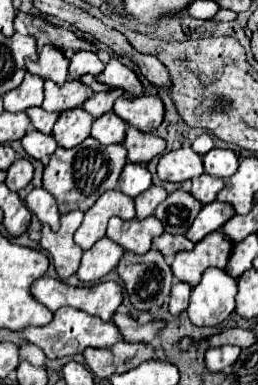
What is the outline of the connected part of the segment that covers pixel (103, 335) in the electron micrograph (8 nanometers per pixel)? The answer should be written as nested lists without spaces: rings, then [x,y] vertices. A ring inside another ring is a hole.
[[[61,307],[53,315],[53,321],[49,325],[29,327],[27,331],[23,331],[23,335],[33,345],[41,347],[49,359],[57,359],[57,357],[65,357],[65,355],[77,355],[77,353],[83,353],[83,349],[87,349],[87,347],[109,349],[115,343],[123,341],[123,335],[115,323],[99,321],[99,317],[93,317],[93,315],[79,311],[79,309],[73,309],[73,307]]]

